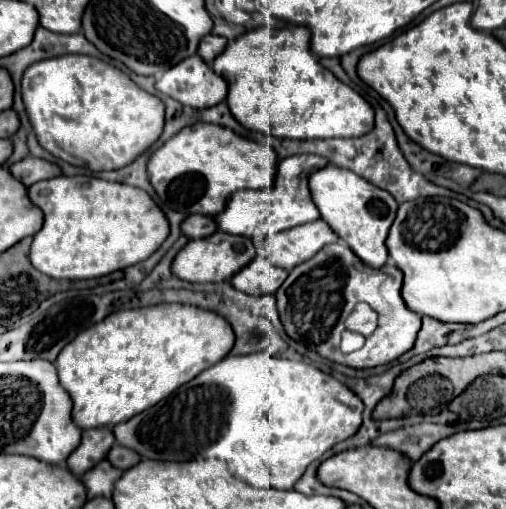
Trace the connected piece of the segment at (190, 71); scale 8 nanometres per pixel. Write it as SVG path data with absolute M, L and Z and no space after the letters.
M191 55L177 67L165 71L155 87L195 109L213 107L227 97L227 81L221 79L199 55Z

